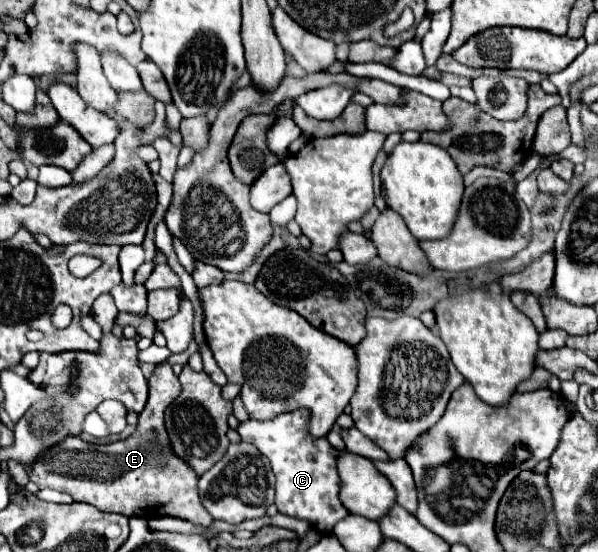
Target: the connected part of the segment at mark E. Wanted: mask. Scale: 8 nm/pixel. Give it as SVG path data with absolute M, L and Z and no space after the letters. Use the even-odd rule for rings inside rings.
M159 363L147 381L149 381L149 401L147 401L145 409L139 413L139 425L133 435L129 435L127 439L121 439L117 443L109 443L109 445L91 445L79 437L65 437L63 441L59 441L51 449L43 451L35 459L35 465L29 469L29 479L39 489L53 487L57 491L65 491L75 501L95 505L99 511L121 513L127 517L143 517L143 519L169 515L169 517L185 519L189 523L207 528L213 518L203 507L199 493L197 493L199 475L183 459L179 459L173 453L171 441L169 441L169 435L165 429L165 421L163 421L165 409L181 393L181 383L179 383L177 375L171 371L169 363Z

